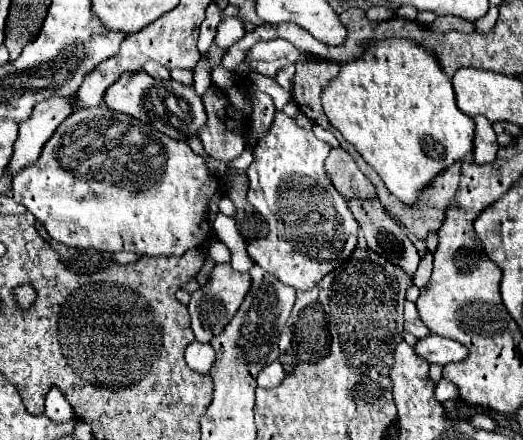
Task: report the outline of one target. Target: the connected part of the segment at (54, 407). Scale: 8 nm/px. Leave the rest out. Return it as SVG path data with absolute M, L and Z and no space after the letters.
M52 387L52 391L46 395L46 411L44 411L54 423L64 423L64 421L74 421L74 411L70 403L64 399L64 395Z

